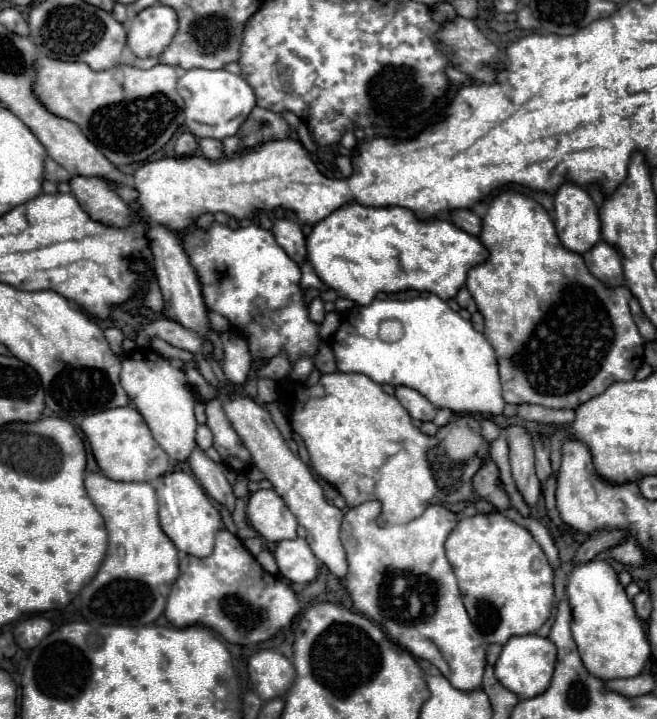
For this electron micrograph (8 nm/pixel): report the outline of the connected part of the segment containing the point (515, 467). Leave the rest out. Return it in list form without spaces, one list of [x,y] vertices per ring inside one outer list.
[[[518,425],[508,427],[506,435],[508,435],[508,445],[510,445],[510,467],[512,467],[512,477],[516,481],[516,487],[520,495],[524,497],[526,505],[536,507],[542,495],[542,489],[534,473],[532,437],[528,435],[526,429]]]

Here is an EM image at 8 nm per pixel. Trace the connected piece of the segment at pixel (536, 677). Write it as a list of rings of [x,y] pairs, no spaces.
[[[520,635],[520,637],[512,637],[502,647],[502,653],[494,665],[494,673],[496,673],[496,679],[508,691],[514,691],[522,699],[528,699],[548,689],[552,673],[554,673],[554,665],[556,665],[556,647],[548,637]]]

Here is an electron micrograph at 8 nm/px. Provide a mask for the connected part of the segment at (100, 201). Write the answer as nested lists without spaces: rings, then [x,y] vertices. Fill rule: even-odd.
[[[76,175],[70,181],[72,193],[80,207],[96,221],[114,227],[126,227],[130,223],[130,207],[114,189],[116,185],[104,177]]]

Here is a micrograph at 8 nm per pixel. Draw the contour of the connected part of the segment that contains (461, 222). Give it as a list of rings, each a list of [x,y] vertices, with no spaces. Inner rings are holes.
[[[458,209],[458,211],[448,213],[448,219],[450,219],[454,225],[462,227],[466,233],[474,235],[474,237],[478,237],[480,231],[482,231],[482,219],[480,219],[476,213],[472,213],[472,211]]]

